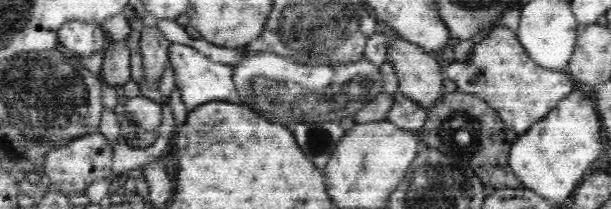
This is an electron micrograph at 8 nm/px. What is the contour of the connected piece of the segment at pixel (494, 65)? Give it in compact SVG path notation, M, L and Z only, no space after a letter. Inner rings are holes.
M493 27L488 35L476 44L466 61L447 60L444 62L444 76L457 84L460 93L473 94L481 98L485 104L518 134L525 133L535 122L548 115L552 106L558 106L558 98L568 95L573 85L572 78L566 71L543 69L533 62L519 42L517 34L508 27Z

